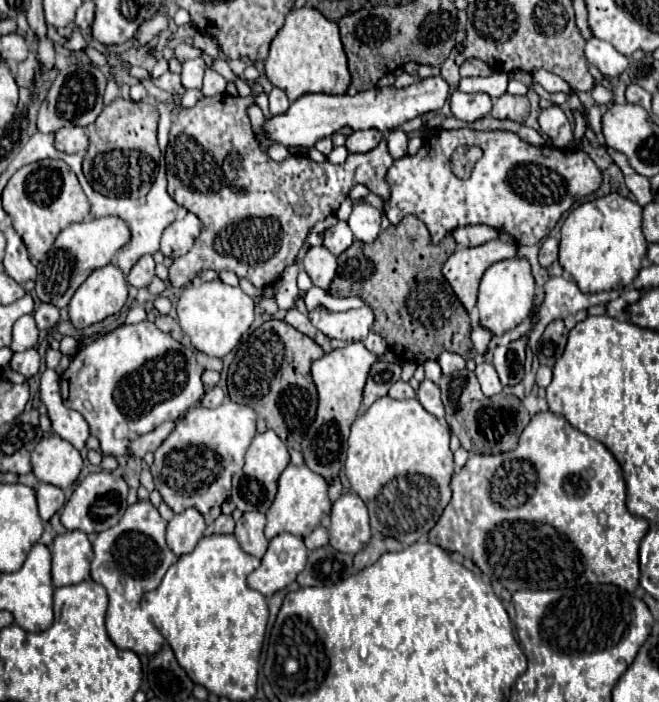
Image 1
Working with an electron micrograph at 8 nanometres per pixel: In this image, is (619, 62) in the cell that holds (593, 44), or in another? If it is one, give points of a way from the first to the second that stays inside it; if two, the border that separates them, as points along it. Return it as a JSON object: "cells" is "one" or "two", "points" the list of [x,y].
{"cells":"one","points":[[596,55]]}

